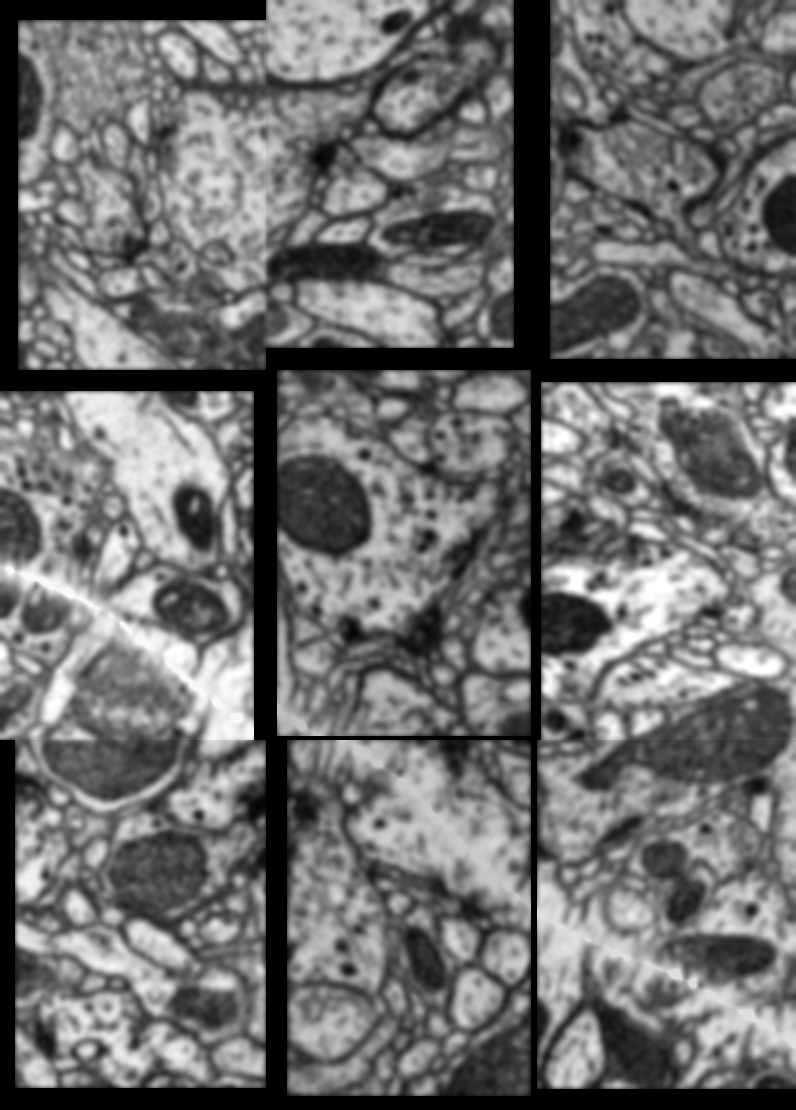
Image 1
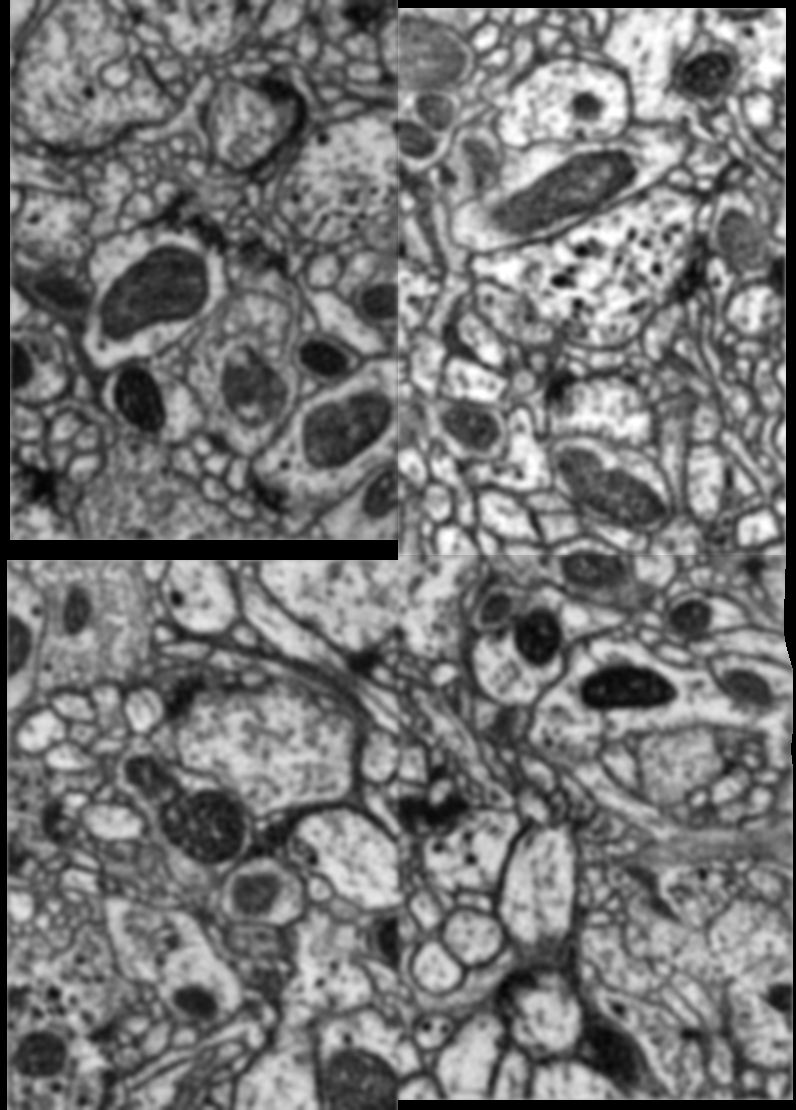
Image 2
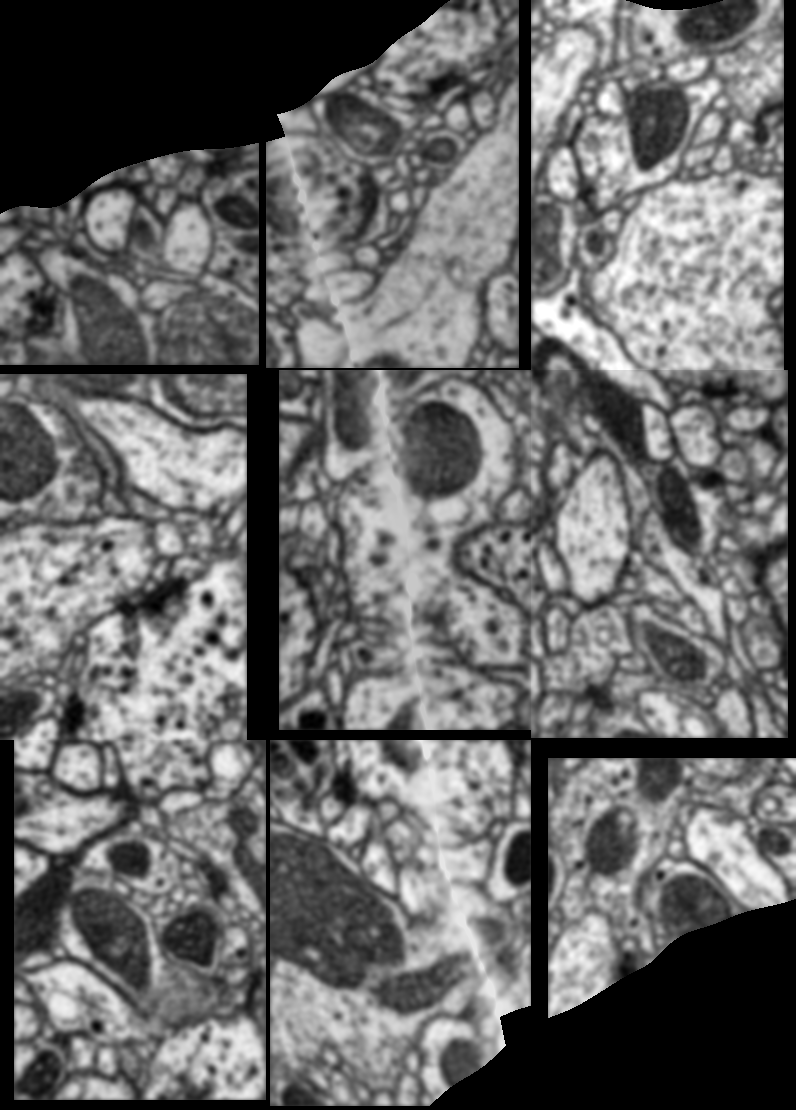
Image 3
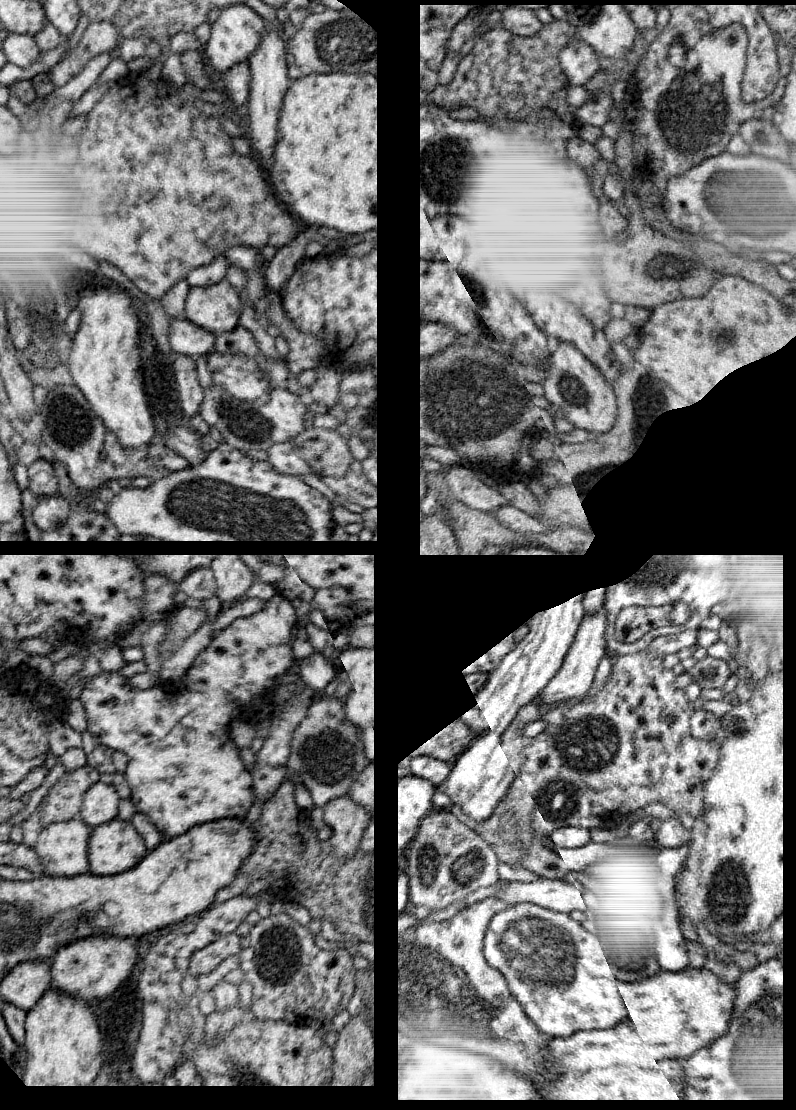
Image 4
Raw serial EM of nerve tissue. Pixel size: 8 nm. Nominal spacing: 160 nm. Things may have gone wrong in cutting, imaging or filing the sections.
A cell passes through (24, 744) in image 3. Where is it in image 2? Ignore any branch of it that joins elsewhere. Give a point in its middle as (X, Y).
(433, 967)

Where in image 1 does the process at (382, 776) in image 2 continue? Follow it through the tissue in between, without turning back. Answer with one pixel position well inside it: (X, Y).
(356, 192)

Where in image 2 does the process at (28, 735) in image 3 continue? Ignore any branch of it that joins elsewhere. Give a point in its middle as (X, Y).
(425, 908)

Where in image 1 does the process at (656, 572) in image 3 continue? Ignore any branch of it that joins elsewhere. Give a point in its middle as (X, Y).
(465, 306)

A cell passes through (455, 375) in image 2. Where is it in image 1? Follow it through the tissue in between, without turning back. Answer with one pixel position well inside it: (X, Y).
(78, 909)

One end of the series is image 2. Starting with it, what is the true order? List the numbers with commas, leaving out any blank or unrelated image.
2, 4, 1, 3

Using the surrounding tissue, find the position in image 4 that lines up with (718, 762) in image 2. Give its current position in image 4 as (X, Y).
(496, 435)

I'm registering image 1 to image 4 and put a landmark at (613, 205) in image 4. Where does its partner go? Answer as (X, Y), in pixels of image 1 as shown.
(729, 553)

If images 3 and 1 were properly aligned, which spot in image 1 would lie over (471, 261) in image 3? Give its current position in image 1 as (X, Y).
(137, 403)

